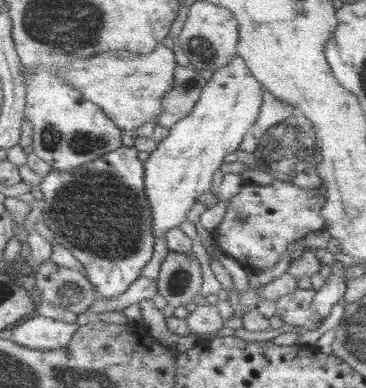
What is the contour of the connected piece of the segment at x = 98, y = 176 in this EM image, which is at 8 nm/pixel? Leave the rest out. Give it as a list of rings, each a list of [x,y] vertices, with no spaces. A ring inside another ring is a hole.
[[[135,145],[132,147],[123,146],[123,148],[106,153],[106,155],[101,156],[99,159],[90,161],[72,171],[61,171],[52,168],[39,184],[42,195],[44,196],[41,202],[41,217],[44,223],[48,225],[51,231],[56,235],[55,239],[57,239],[63,247],[67,247],[67,249],[69,249],[69,251],[71,251],[71,253],[73,253],[73,255],[75,255],[75,257],[85,266],[86,276],[91,280],[94,287],[96,287],[96,291],[101,293],[106,299],[123,295],[130,288],[130,285],[141,277],[141,271],[143,271],[143,269],[147,267],[147,263],[153,259],[153,247],[155,247],[154,217],[152,216],[152,207],[146,192],[146,167],[144,163],[141,163],[139,157],[137,157],[137,151]]]

